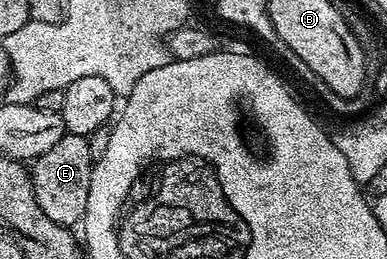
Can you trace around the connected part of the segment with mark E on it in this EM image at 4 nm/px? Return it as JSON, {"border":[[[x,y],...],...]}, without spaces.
{"border":[[[64,134],[58,145],[42,153],[42,157],[31,160],[30,174],[34,185],[34,197],[42,213],[58,225],[75,228],[86,213],[86,197],[90,197],[90,177],[94,160],[87,138],[82,135]]]}

